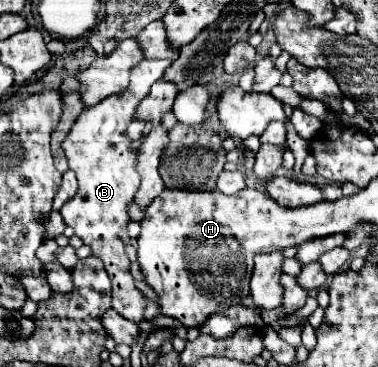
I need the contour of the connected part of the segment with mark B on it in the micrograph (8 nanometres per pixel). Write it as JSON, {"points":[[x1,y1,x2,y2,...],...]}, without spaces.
{"points":[[143,60,143,64,137,64,131,70,131,84,127,92,119,94,117,98,105,98,99,104,87,106,63,140,63,150,69,160,69,168,77,174,79,190,69,202,63,204,61,216,65,224,71,226,83,240,83,244,91,246,93,256,103,260,113,284,113,310,135,322,143,320,147,298,135,286,135,280,129,272,131,262,125,254,125,244,119,238,119,230,127,228,127,224,131,222,127,210,129,204,135,202,141,180,137,174,139,150,131,146,133,140,127,136,127,126,131,124,141,98,147,96,151,84,163,76,169,64,171,60]]}

